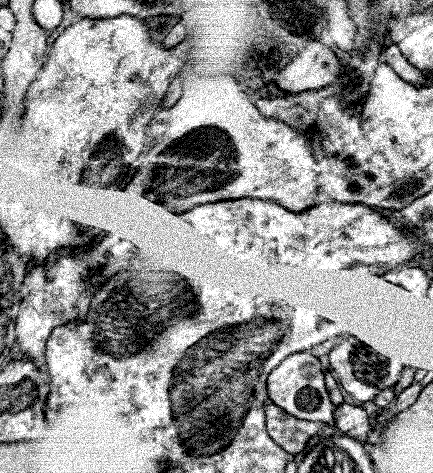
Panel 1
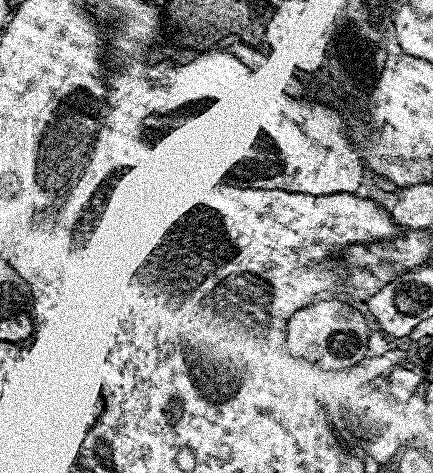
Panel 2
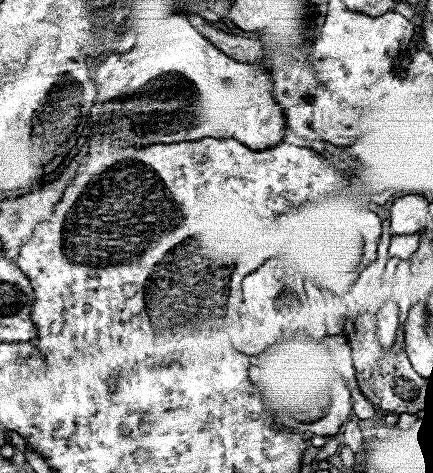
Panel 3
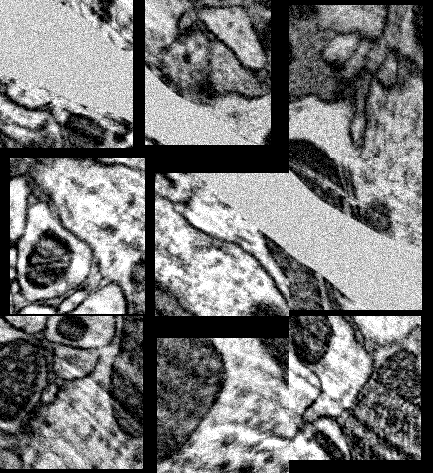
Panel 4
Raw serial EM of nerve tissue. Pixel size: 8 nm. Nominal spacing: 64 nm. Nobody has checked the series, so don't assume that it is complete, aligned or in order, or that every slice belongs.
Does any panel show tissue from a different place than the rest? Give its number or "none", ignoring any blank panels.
none

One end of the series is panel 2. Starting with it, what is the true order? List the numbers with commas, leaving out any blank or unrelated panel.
2, 3, 1, 4

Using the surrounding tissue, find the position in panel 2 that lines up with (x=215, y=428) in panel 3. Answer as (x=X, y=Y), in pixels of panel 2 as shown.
(x=277, y=458)

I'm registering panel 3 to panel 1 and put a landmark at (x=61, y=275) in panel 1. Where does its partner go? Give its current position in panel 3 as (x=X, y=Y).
(x=30, y=191)

